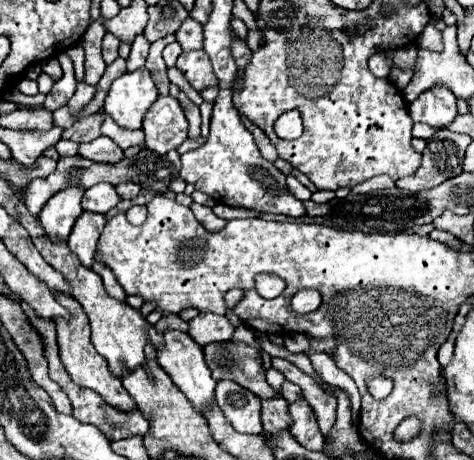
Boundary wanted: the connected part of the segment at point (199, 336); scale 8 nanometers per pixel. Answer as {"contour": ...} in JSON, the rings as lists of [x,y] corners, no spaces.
{"contour":[[[201,312],[193,320],[189,320],[189,336],[199,344],[211,344],[211,342],[225,342],[231,340],[235,328],[225,316],[219,314],[205,314]]]}

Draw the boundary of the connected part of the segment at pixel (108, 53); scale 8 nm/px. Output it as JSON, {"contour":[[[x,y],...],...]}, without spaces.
{"contour":[[[107,32],[103,38],[103,60],[105,60],[105,64],[111,64],[113,60],[117,60],[117,48],[119,48],[119,40]]]}

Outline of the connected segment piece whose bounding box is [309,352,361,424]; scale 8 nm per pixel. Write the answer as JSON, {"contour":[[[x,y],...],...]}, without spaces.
{"contour":[[[309,352],[309,358],[311,358],[311,364],[313,364],[315,372],[319,374],[319,378],[321,378],[325,384],[337,386],[337,388],[343,388],[343,390],[349,392],[349,396],[351,396],[351,423],[357,424],[361,409],[361,396],[359,396],[359,390],[357,390],[355,382],[353,382],[341,368],[337,368],[337,364],[333,362],[333,358],[329,358],[327,354]]]}

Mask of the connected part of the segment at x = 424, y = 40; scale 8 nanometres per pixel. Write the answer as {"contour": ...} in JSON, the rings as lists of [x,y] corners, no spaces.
{"contour":[[[427,24],[425,30],[423,30],[421,36],[419,36],[419,46],[427,48],[427,50],[433,50],[433,52],[441,52],[441,50],[443,50],[441,32],[439,32],[433,24]]]}

